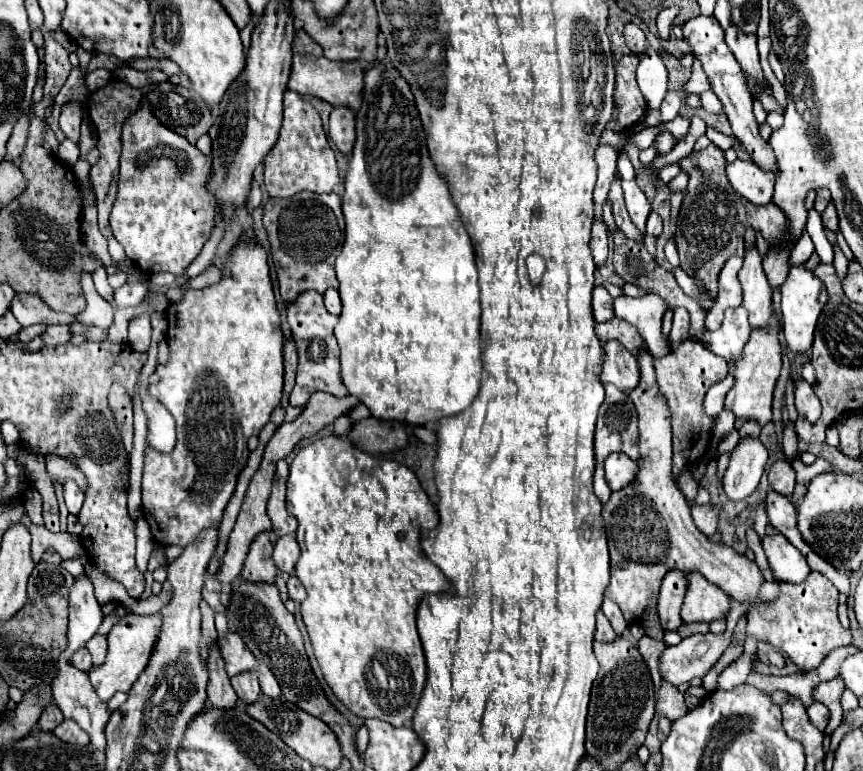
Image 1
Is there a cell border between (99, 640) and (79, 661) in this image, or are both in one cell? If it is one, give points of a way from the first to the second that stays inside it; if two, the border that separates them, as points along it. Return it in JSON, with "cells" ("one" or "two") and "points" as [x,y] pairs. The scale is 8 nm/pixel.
{"cells":"two","points":[[86,648],[88,648],[88,651],[90,651],[91,653],[93,667]]}

